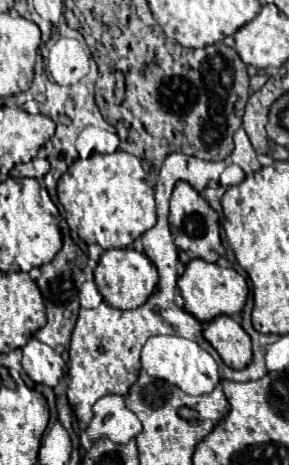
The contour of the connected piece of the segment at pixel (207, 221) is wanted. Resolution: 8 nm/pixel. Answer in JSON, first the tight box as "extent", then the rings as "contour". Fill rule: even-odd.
{"extent":[171,180,225,262],"contour":[[[179,180],[175,184],[173,196],[171,196],[171,234],[175,238],[175,246],[189,254],[189,258],[201,258],[207,262],[217,262],[225,254],[221,246],[221,234],[219,234],[219,216],[217,212],[207,204],[207,200],[189,184]]]}

